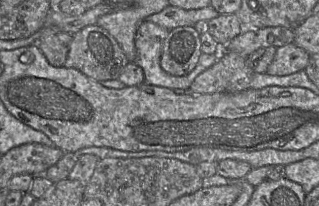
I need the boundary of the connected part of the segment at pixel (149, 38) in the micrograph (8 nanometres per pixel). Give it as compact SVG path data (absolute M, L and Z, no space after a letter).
M142 22L135 37L136 58L134 63L143 69L145 84L173 90L188 90L194 79L211 67L218 60L219 55L202 52L196 67L189 74L170 75L160 65L162 46L169 31L153 22Z

